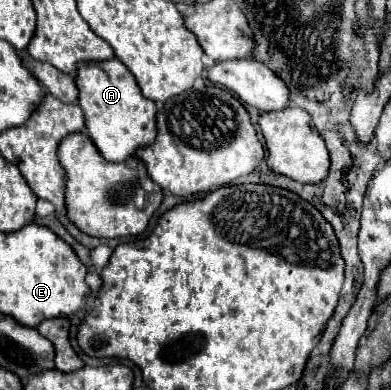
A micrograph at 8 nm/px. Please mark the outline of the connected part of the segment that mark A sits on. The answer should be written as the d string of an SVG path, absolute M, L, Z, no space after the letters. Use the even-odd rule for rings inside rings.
M118 58L78 64L76 88L86 134L106 160L128 160L136 154L136 148L150 144L156 138L156 106L142 96L132 72L128 72Z

